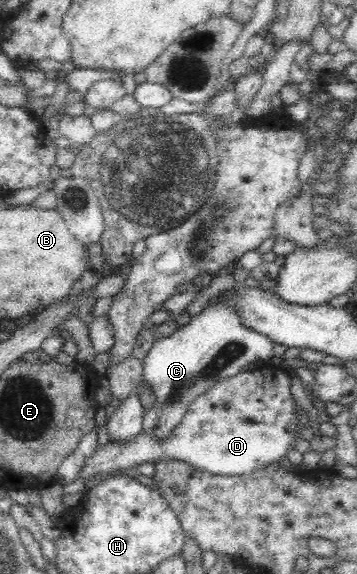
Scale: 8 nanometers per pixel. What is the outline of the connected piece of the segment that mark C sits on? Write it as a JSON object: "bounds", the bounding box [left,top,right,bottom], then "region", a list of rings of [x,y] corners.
{"bounds":[106,297,273,442],"region":[[[225,297],[214,305],[211,303],[200,314],[192,316],[188,323],[178,327],[171,336],[154,340],[142,359],[142,378],[155,395],[154,405],[143,408],[136,392],[122,400],[106,423],[108,442],[123,442],[139,433],[165,440],[198,396],[211,390],[219,380],[240,373],[245,366],[271,358],[273,346],[267,336],[243,325],[231,297]]]}

